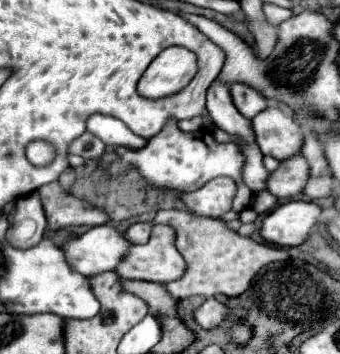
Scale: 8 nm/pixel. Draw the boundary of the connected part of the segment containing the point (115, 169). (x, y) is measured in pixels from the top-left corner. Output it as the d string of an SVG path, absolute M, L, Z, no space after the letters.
M168 122L160 134L148 140L148 144L140 150L128 150L118 162L110 164L110 174L118 176L126 172L130 166L136 166L140 174L152 182L154 186L162 190L174 190L174 192L194 192L202 188L208 180L216 176L228 176L238 184L238 192L234 198L234 210L244 210L250 206L252 192L242 182L242 166L244 166L244 154L238 148L238 144L220 144L212 138L210 132L198 130L194 134L178 130L174 122Z

